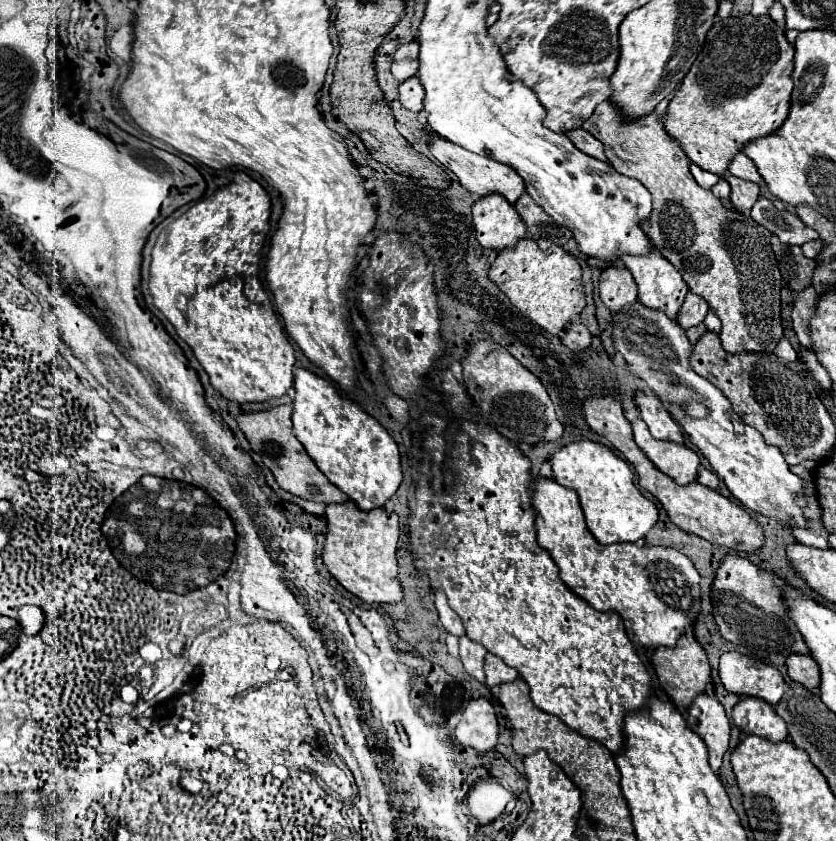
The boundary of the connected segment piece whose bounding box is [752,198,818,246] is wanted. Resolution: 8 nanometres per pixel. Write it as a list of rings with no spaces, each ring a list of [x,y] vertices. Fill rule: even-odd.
[[[760,198],[752,208],[752,218],[776,234],[784,244],[802,246],[804,242],[816,240],[816,230],[808,228],[794,212],[782,212],[774,206],[772,200]]]

